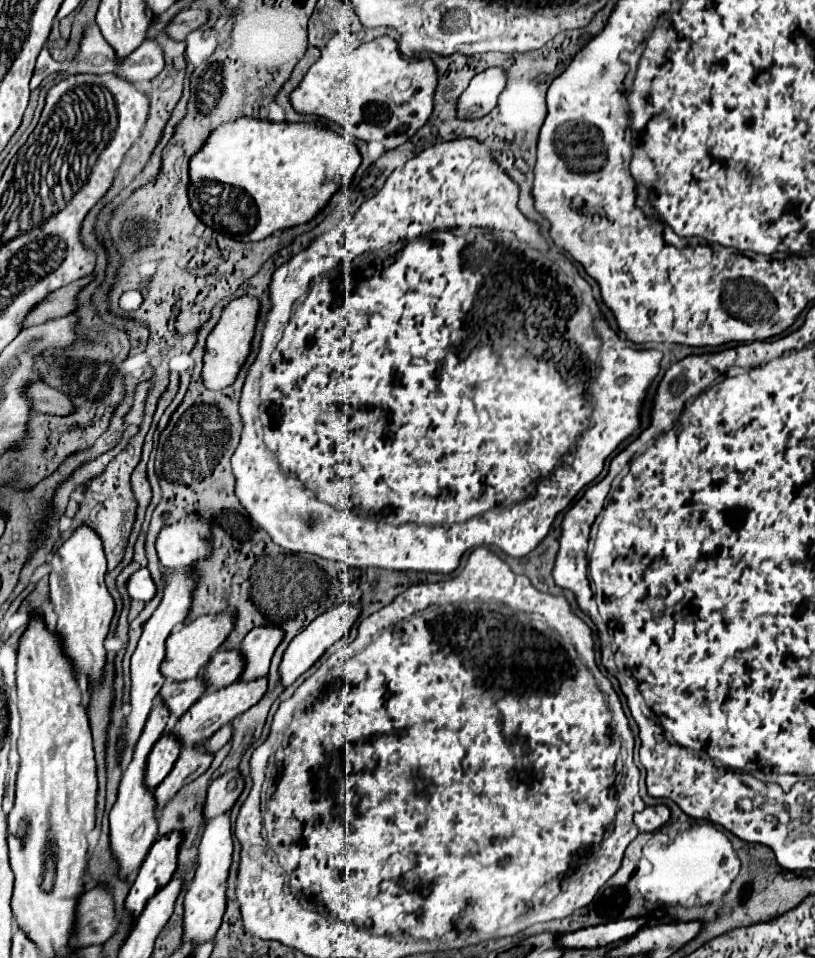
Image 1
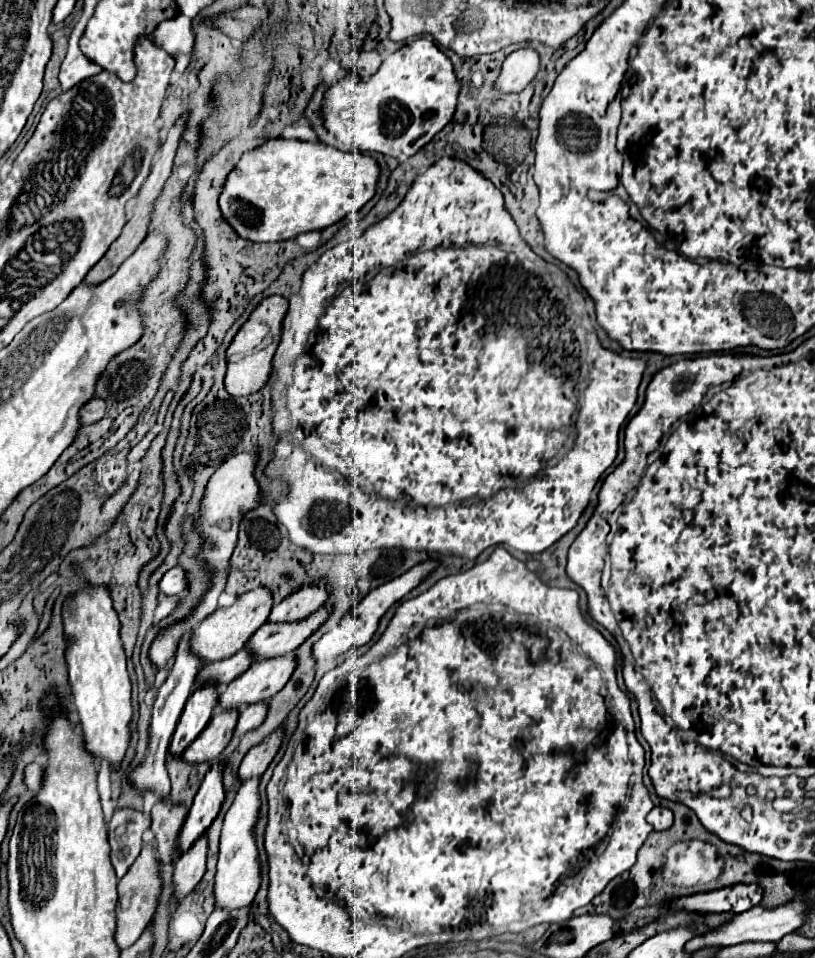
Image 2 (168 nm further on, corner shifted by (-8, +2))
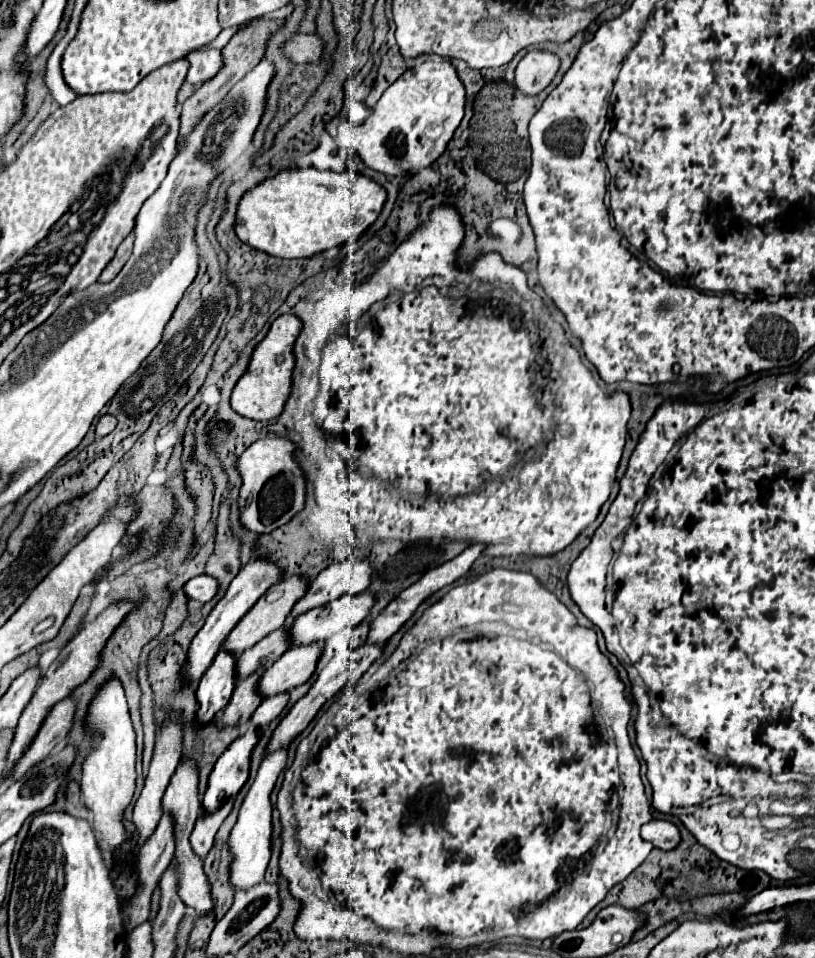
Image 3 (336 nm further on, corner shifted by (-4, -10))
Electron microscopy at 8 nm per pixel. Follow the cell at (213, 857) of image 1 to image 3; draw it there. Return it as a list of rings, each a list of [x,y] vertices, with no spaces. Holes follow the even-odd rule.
[[[288,748],[274,750],[272,754],[268,754],[264,758],[256,780],[254,780],[252,788],[248,790],[248,794],[242,802],[238,822],[232,828],[232,834],[230,834],[230,840],[228,840],[228,846],[230,846],[232,856],[234,856],[230,880],[232,880],[232,886],[236,890],[248,890],[264,878],[264,872],[266,872],[266,866],[268,866],[268,860],[270,860],[270,854],[272,854],[272,850],[270,850],[270,844],[272,844],[272,802],[270,802],[270,794],[274,790],[274,784],[276,784],[280,772],[286,766],[286,758],[288,758]]]

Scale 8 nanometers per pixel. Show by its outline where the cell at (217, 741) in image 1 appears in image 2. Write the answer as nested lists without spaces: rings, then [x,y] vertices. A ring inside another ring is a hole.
[[[266,702],[264,704],[252,704],[248,708],[242,708],[240,710],[240,716],[238,716],[238,722],[236,722],[236,730],[234,734],[236,736],[244,736],[246,732],[254,730],[256,726],[260,726],[264,722],[264,716],[266,716]]]

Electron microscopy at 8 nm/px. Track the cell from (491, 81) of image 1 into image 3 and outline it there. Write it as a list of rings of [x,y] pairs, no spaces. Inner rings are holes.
[[[530,50],[516,68],[514,84],[522,94],[542,92],[556,76],[560,58],[548,50]]]

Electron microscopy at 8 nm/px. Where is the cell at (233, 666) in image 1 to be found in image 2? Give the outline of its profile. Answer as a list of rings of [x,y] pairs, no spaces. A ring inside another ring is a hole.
[[[318,608],[310,618],[292,624],[264,624],[250,636],[246,648],[254,658],[272,658],[294,652],[328,616],[330,608]]]

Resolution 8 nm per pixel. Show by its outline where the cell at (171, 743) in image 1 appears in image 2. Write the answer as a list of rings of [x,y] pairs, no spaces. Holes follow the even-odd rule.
[[[206,684],[198,690],[194,690],[194,694],[188,698],[188,702],[184,706],[176,732],[172,736],[172,742],[170,742],[172,756],[182,756],[184,748],[188,748],[188,744],[192,744],[192,740],[196,740],[196,736],[208,724],[214,706],[216,706],[216,688],[212,684]]]

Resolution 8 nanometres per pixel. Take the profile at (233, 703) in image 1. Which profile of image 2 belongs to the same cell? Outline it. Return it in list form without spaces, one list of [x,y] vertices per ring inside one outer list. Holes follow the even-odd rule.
[[[292,654],[270,660],[254,660],[244,674],[220,692],[218,706],[222,710],[240,710],[242,706],[270,700],[284,688],[294,666],[296,662],[292,660]]]

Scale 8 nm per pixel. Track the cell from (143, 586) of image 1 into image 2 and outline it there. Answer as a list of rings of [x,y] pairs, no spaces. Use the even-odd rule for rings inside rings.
[[[172,568],[168,570],[162,580],[158,582],[158,588],[162,594],[166,596],[174,596],[186,590],[186,578],[184,578],[184,570],[182,568]]]

